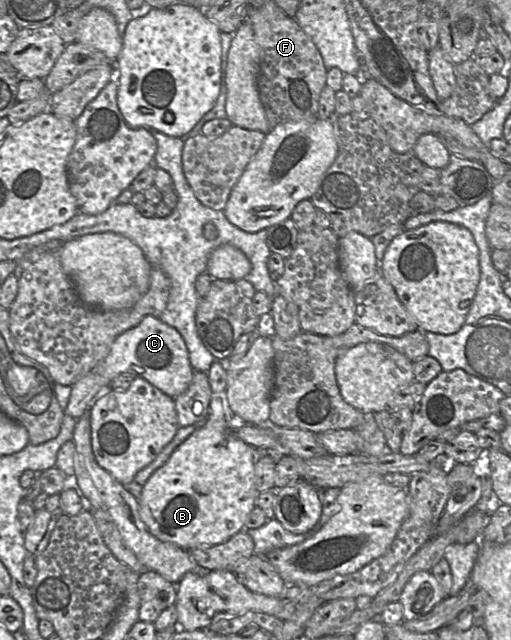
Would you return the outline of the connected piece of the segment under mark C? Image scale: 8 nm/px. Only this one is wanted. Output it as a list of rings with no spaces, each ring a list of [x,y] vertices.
[[[146,316],[137,326],[120,334],[115,339],[107,357],[71,386],[65,413],[78,420],[96,400],[112,390],[110,383],[120,374],[131,374],[134,377],[143,378],[174,400],[188,388],[194,372],[181,334],[159,318]]]

